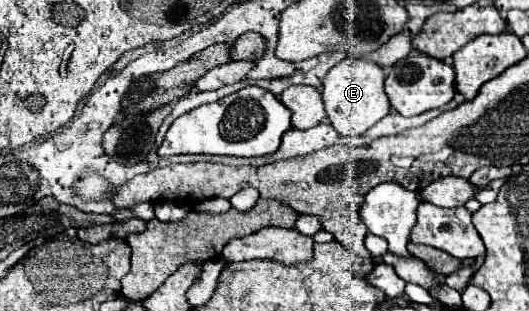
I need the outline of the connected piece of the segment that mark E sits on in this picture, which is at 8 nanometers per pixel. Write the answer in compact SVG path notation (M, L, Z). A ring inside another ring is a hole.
M345 57L325 75L323 93L321 93L325 111L331 125L343 137L363 135L377 121L389 115L391 103L387 101L387 95L383 91L383 81L385 81L385 73L377 63L367 61L367 59L351 59L351 57Z

